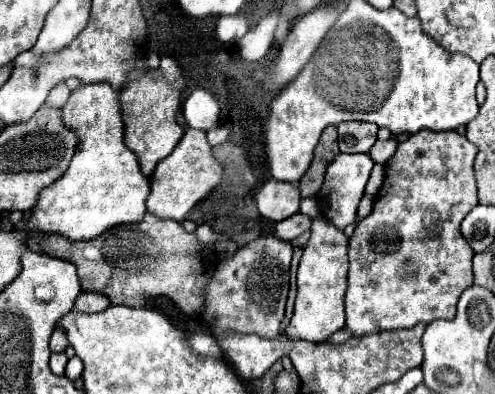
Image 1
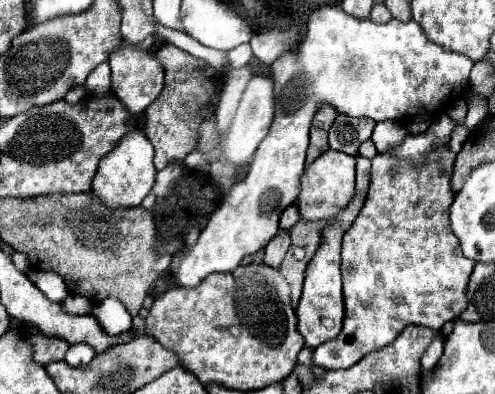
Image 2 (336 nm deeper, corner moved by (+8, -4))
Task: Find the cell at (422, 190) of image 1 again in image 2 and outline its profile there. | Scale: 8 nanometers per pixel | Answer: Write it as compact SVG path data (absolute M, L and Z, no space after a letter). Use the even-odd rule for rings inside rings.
M434 149L420 165L380 153L372 159L372 179L366 203L356 221L344 235L341 249L341 274L344 281L346 317L342 333L316 347L312 361L322 369L346 369L364 355L390 345L406 325L424 325L440 331L444 323L454 321L466 309L466 285L474 261L462 255L458 237L450 229L448 209L454 201L450 177L456 155L446 149Z

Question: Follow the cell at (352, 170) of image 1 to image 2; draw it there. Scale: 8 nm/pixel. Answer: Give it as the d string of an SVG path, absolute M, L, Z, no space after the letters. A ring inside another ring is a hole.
M324 151L312 165L306 167L300 179L300 195L298 195L298 211L302 219L334 219L354 197L354 165L356 159L352 155L340 151Z

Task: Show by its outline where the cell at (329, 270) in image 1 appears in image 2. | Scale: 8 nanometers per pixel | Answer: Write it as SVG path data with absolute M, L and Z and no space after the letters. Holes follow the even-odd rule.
M328 225L322 231L324 243L320 245L318 253L310 261L306 269L304 291L300 297L300 305L296 309L298 315L298 331L306 339L306 347L316 349L318 345L332 341L342 331L344 319L344 295L342 295L342 279L340 279L340 245L342 245L342 231L336 225Z

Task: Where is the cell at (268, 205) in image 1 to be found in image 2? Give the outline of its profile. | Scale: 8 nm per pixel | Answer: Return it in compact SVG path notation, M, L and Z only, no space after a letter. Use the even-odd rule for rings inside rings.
M296 205L286 207L286 209L284 209L284 213L282 213L282 217L280 217L280 229L282 229L282 231L292 229L292 227L298 223L298 219L300 219L298 207L296 207Z

